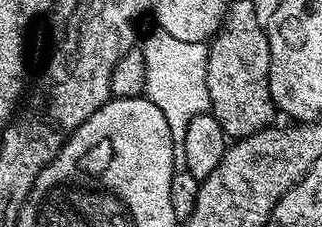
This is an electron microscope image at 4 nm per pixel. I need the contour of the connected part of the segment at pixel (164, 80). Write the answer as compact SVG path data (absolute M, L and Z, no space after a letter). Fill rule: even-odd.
M154 31L149 38L147 36L144 38L143 52L145 54L145 93L148 104L159 107L159 111L163 111L163 119L167 119L167 127L171 127L174 138L181 139L187 131L191 119L208 114L211 109L209 103L209 49L204 44L183 43L183 39L175 39L175 35Z

